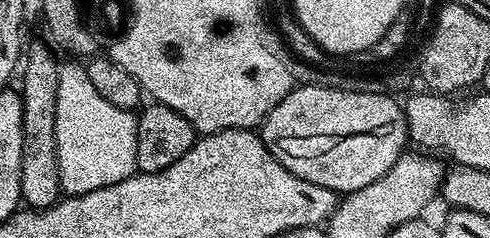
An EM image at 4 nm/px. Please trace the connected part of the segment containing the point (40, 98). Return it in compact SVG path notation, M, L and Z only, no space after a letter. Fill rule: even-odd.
M34 44L25 49L24 63L20 68L20 76L22 72L22 85L20 91L22 94L22 109L24 110L24 154L20 154L20 190L22 191L22 204L30 210L41 210L43 208L51 208L58 203L60 197L63 195L62 191L62 166L58 154L58 143L56 142L56 94L58 93L58 78L60 75L60 60L57 60L48 49L42 44Z

